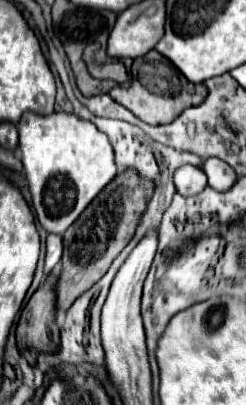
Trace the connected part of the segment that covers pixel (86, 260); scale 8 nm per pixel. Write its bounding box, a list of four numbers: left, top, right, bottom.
[57,170,155,312]

